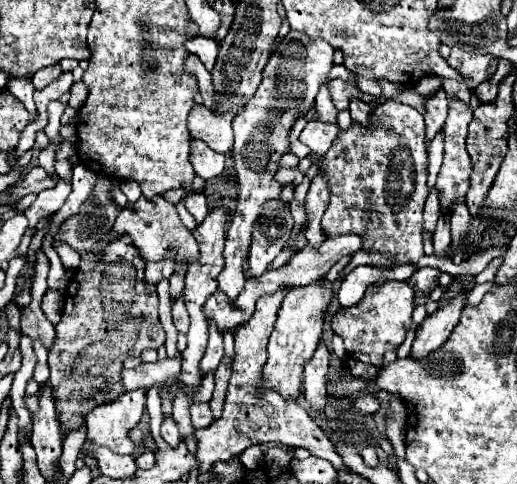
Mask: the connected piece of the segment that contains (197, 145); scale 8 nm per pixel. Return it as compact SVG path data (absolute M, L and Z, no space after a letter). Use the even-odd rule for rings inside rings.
M192 139L190 143L190 161L192 169L202 179L214 179L224 173L224 161L226 155L212 151L204 141Z

